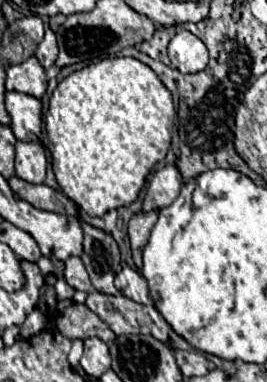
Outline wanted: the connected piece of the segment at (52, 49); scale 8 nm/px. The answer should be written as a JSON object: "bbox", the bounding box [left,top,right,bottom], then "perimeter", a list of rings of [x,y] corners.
{"bbox":[36,27,58,69],"perimeter":[[[46,27],[46,35],[42,39],[42,43],[38,45],[38,51],[36,51],[36,59],[40,61],[40,65],[44,69],[50,69],[56,61],[56,55],[58,55],[58,47],[56,47],[56,35],[52,33],[50,27]]]}

